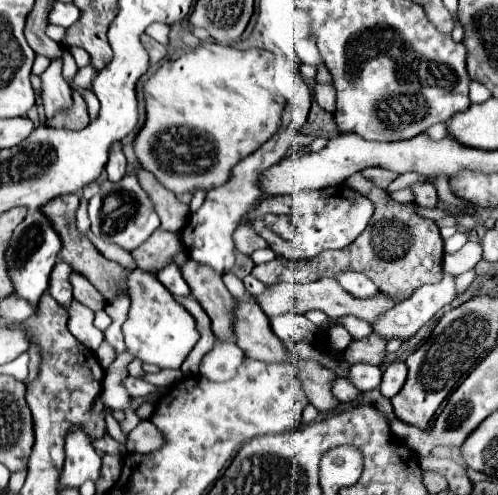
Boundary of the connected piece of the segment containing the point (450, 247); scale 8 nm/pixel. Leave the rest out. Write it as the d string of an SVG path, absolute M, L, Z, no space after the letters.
M457 232L455 236L445 240L445 252L457 252L463 248L465 242L467 242L467 232Z

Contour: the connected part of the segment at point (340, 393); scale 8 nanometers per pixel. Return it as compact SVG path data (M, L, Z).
M337 378L333 384L333 394L339 398L339 402L355 402L363 398L363 392L357 390L347 378Z

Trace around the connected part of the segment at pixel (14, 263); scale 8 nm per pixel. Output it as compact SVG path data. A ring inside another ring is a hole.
M29 212L27 218L15 228L5 260L9 266L9 276L15 286L15 294L21 298L27 298L33 306L37 306L41 294L47 290L47 278L57 262L57 254L61 250L61 238L55 234L55 228L51 226L51 220L41 212Z

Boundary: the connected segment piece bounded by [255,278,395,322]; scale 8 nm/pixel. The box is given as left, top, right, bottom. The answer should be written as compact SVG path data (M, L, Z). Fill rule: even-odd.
M321 278L317 282L311 284L295 284L295 282L277 282L277 284L267 284L265 290L261 294L255 294L257 304L261 306L261 310L273 318L279 314L287 314L287 312L297 312L297 314L305 314L309 310L321 310L331 318L339 318L339 316L357 316L363 318L367 322L373 322L379 314L387 312L389 308L393 308L393 300L387 298L385 294L377 292L373 298L369 300L357 300L351 298L351 294L347 294L347 290L343 290L339 286L339 282L335 282L335 278Z

